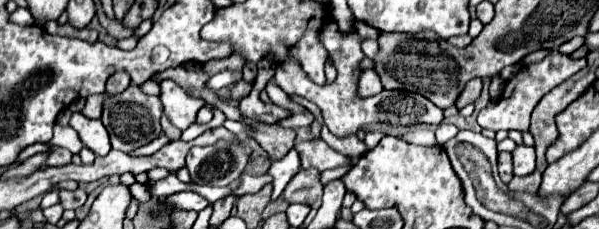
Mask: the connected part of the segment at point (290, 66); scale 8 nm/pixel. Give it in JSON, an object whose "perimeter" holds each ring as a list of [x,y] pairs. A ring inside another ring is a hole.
{"perimeter":[[[332,17],[324,25],[324,47],[334,59],[338,77],[330,85],[319,86],[312,82],[301,65],[294,59],[284,61],[282,65],[276,67],[274,81],[278,87],[282,87],[288,95],[300,95],[306,97],[308,101],[316,103],[324,115],[326,127],[330,133],[336,137],[348,137],[356,135],[362,127],[372,125],[372,123],[386,123],[386,125],[416,125],[416,123],[430,123],[430,125],[440,125],[442,123],[442,109],[438,109],[432,101],[428,101],[424,95],[410,93],[410,91],[382,91],[380,95],[374,97],[358,97],[358,79],[362,75],[360,61],[364,59],[364,53],[360,51],[360,43],[354,37],[340,37],[338,35],[338,25],[332,21]]]}

